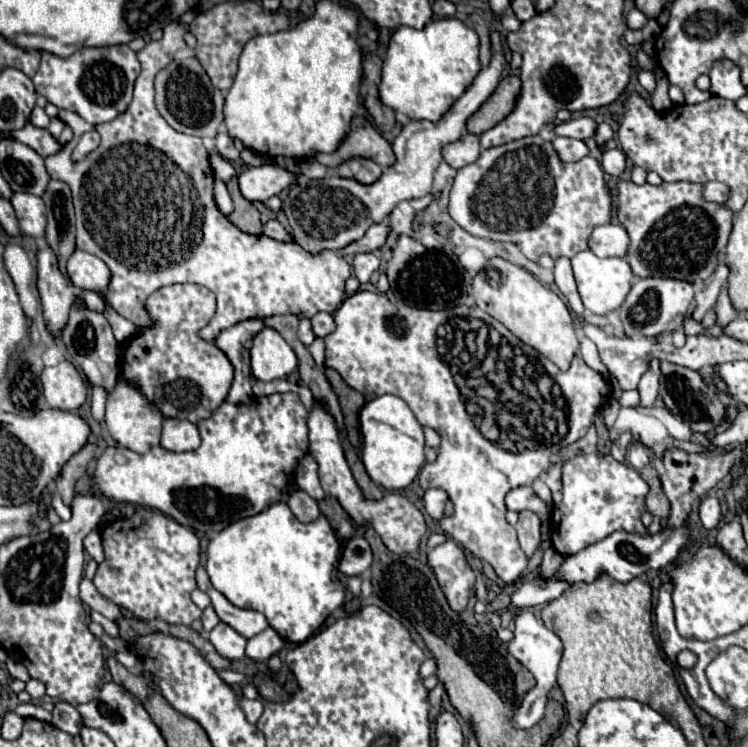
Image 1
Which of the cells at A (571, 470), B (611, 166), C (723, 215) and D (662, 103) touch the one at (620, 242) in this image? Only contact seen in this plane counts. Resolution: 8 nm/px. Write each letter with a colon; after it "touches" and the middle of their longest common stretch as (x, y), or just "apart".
A: apart
B: apart
C: touches (628, 238)
D: apart

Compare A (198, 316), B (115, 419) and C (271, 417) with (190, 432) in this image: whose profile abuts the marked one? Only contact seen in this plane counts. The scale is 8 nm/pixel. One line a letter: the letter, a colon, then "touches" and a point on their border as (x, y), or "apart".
A: touches (181, 419)
B: touches (161, 431)
C: touches (187, 450)

